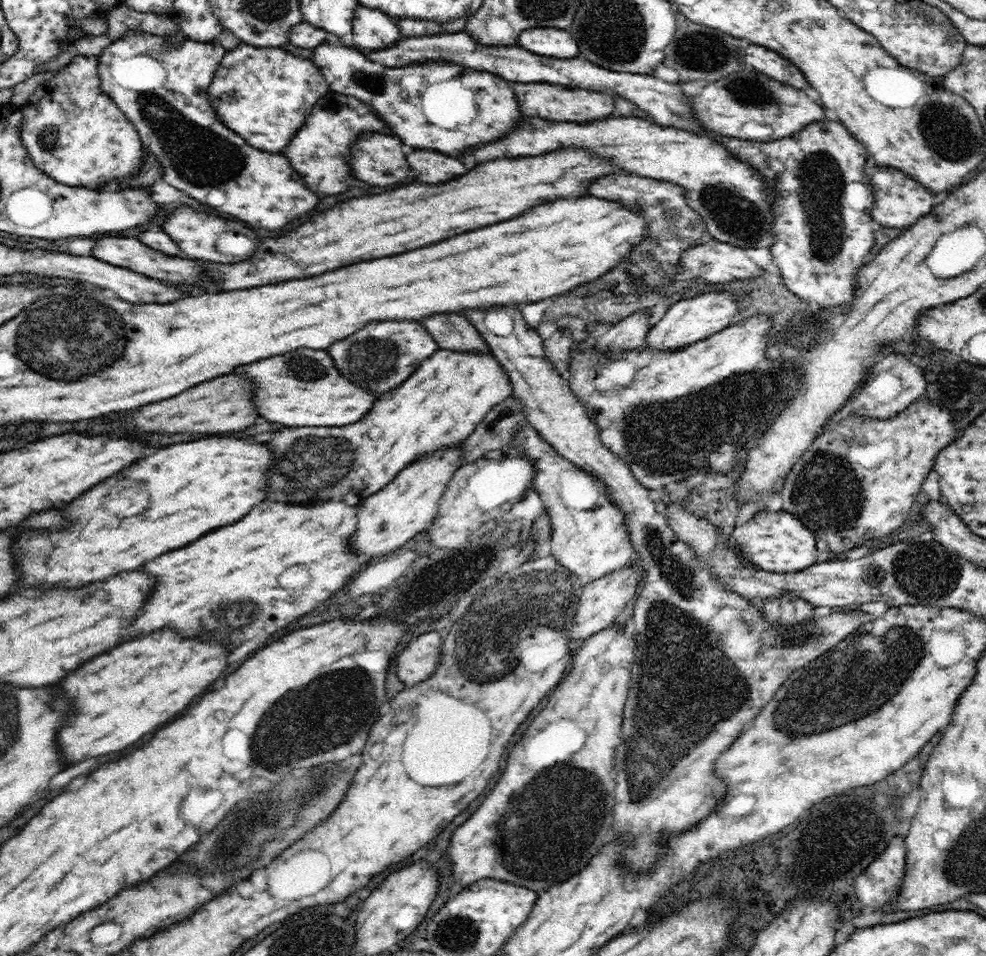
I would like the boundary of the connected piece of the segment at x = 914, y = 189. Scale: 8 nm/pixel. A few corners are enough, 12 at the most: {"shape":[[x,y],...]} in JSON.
{"shape":[[865,166],[872,183],[872,220],[910,228],[926,216],[934,194],[902,170]]}

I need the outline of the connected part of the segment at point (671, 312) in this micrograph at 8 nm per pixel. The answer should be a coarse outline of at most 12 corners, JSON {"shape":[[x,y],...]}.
{"shape":[[730,291],[680,299],[645,346],[674,352],[735,322]]}

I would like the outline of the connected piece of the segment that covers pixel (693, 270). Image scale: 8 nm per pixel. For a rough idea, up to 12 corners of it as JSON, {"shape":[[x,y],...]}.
{"shape":[[713,239],[685,250],[685,278],[758,278],[745,248]]}

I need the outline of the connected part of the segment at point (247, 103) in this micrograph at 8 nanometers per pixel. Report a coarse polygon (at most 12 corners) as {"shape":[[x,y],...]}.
{"shape":[[241,42],[206,91],[251,147],[290,144],[329,84],[312,59]]}

